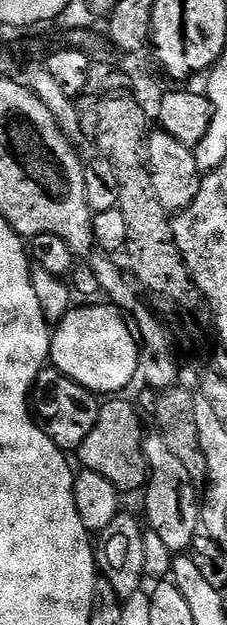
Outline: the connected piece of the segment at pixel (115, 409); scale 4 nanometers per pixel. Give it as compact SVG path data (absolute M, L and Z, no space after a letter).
M114 396L102 402L100 416L96 416L96 428L84 439L76 451L76 457L87 470L104 476L119 492L126 490L141 491L148 481L148 471L142 451L142 418L139 407L125 402L122 396Z

